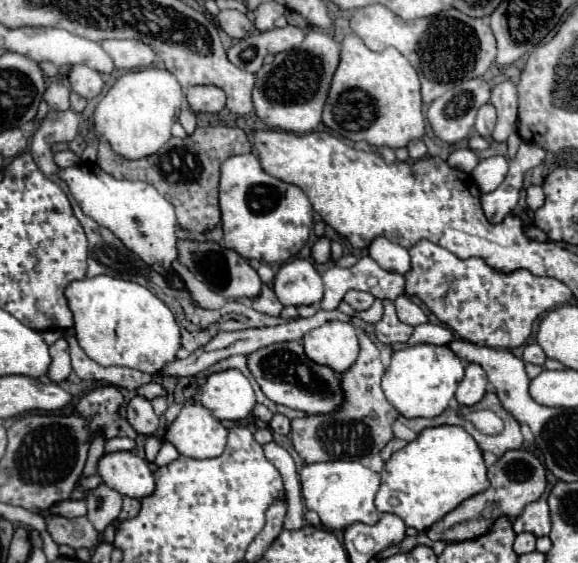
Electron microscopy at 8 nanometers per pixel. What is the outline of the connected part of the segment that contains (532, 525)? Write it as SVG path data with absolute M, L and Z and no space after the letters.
M545 499L533 501L525 507L525 511L513 519L513 531L515 533L533 533L535 537L549 535L551 531L551 519L549 519L549 507Z

